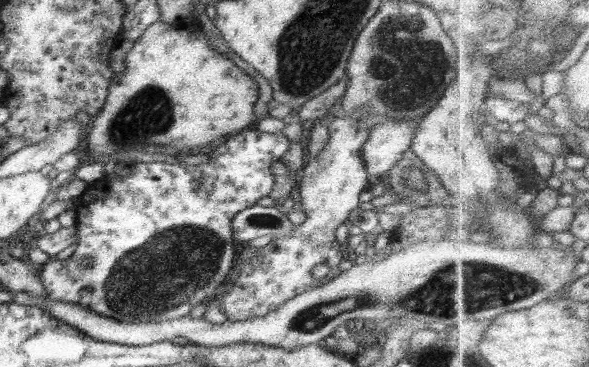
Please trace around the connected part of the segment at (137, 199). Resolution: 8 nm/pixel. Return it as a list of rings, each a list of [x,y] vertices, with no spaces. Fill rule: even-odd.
[[[248,128],[240,131],[240,133],[232,134],[222,144],[212,148],[206,154],[210,158],[206,164],[198,164],[198,166],[192,166],[192,168],[184,164],[182,170],[186,170],[186,172],[178,172],[178,168],[174,168],[176,165],[168,164],[168,162],[133,162],[127,164],[124,174],[118,175],[114,179],[105,176],[104,179],[98,182],[90,182],[84,194],[78,198],[79,200],[75,206],[75,227],[78,230],[75,251],[68,259],[50,258],[50,260],[40,266],[42,268],[41,280],[45,290],[48,292],[48,297],[52,301],[62,300],[66,303],[82,305],[84,308],[90,309],[90,311],[122,322],[162,322],[188,315],[196,304],[206,302],[217,296],[220,288],[231,277],[233,267],[235,266],[234,256],[236,256],[236,250],[234,249],[236,242],[232,239],[234,231],[232,231],[231,221],[246,208],[255,206],[259,199],[269,196],[270,192],[272,192],[276,180],[275,175],[270,171],[270,166],[272,166],[273,162],[282,159],[282,156],[288,151],[289,142],[288,138],[282,134],[282,131],[276,132],[276,134],[266,134],[266,132],[262,132],[258,128],[254,130]],[[85,257],[88,257],[90,260],[89,266],[82,266],[82,258]]]

